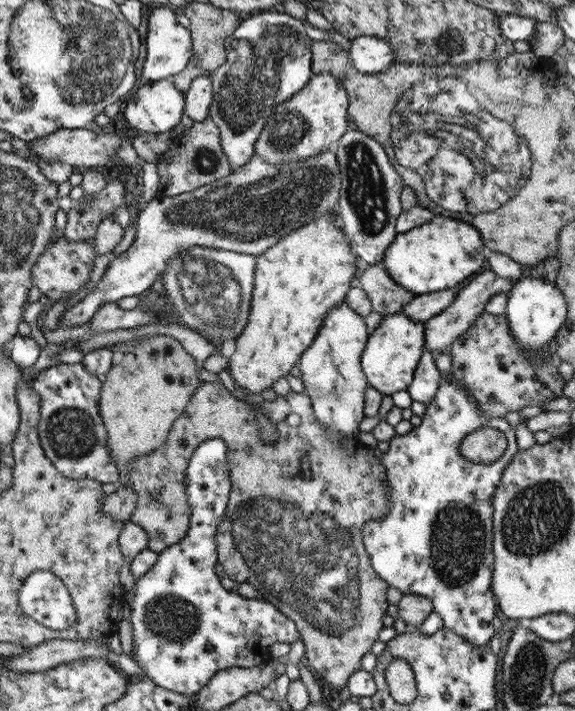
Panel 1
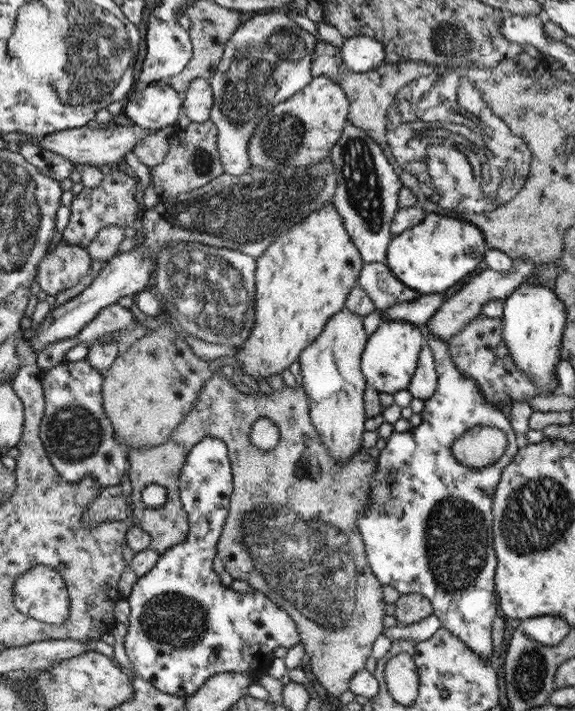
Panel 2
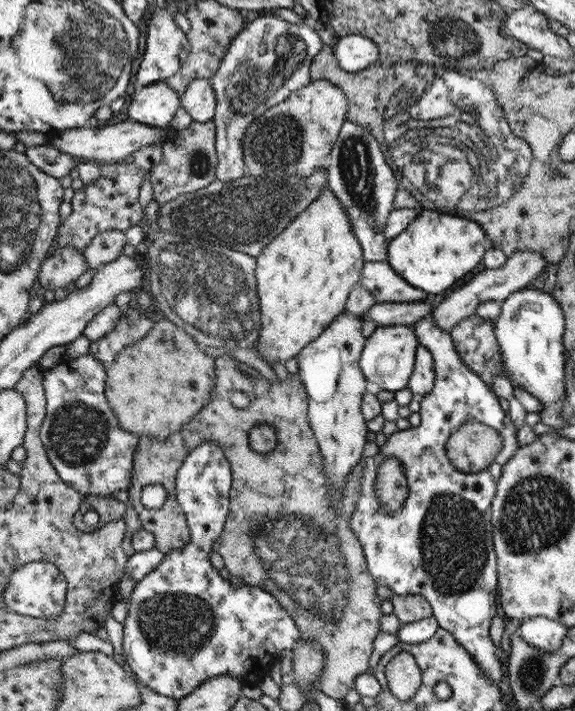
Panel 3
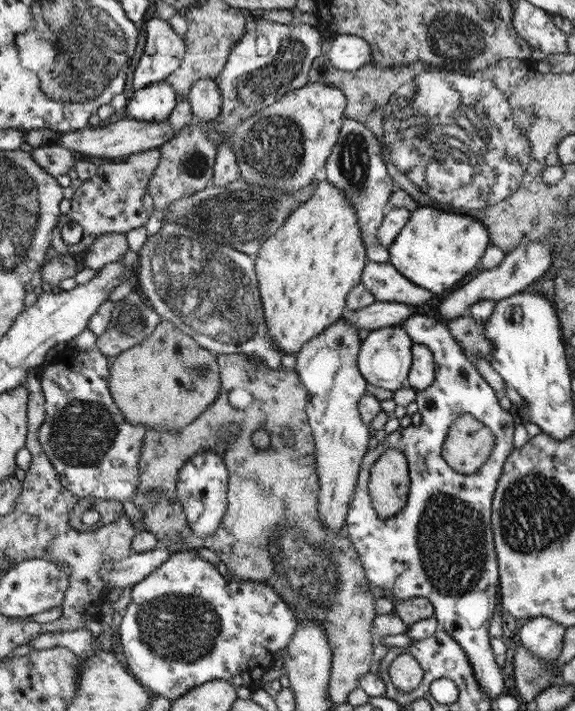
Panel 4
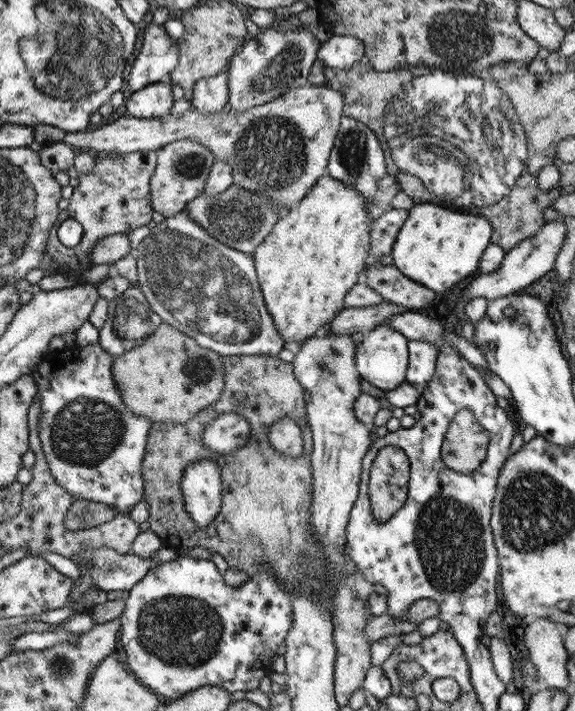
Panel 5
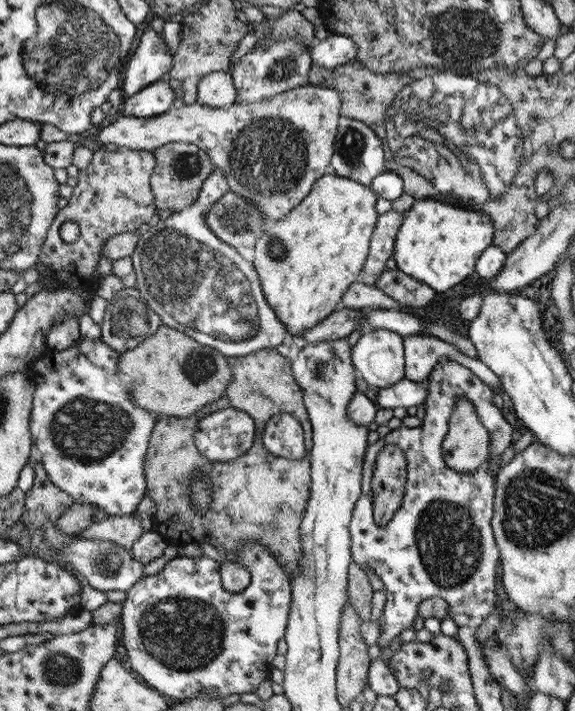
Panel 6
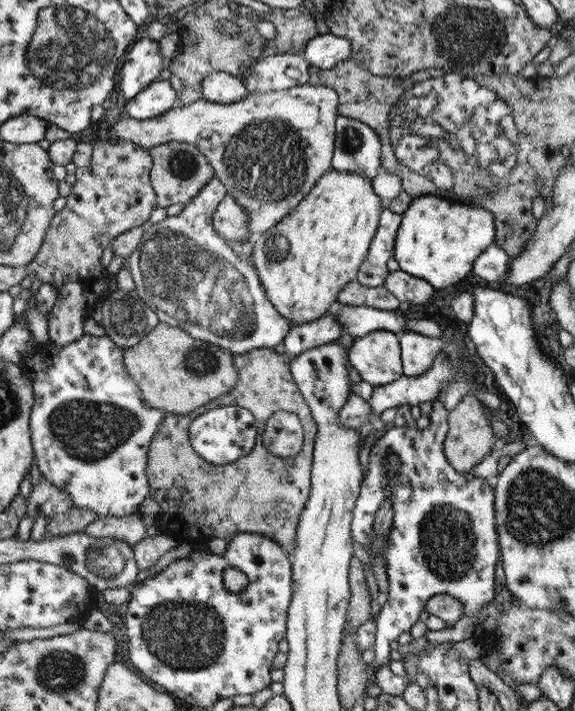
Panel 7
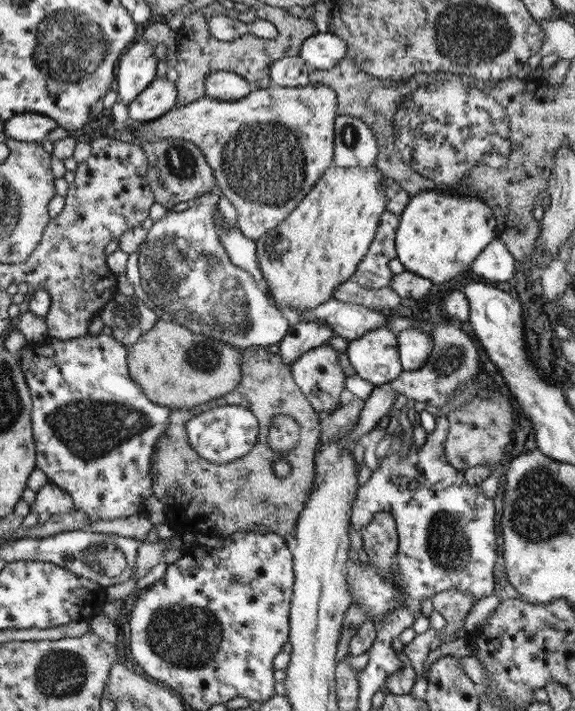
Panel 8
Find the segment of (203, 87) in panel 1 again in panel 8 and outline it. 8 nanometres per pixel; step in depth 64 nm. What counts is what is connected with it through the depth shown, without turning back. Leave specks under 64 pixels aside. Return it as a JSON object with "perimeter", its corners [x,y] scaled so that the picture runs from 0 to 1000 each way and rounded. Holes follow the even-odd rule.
{"perimeter":[[[370,100],[357,114],[357,136],[386,143],[414,142],[431,135],[440,122],[407,100]]]}

